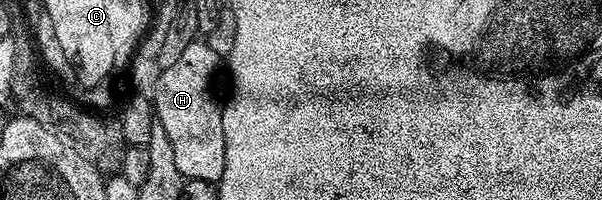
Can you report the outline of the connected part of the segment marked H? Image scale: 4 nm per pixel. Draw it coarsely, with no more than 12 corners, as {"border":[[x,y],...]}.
{"border":[[194,39],[156,74],[155,121],[190,181],[225,166],[219,65]]}

